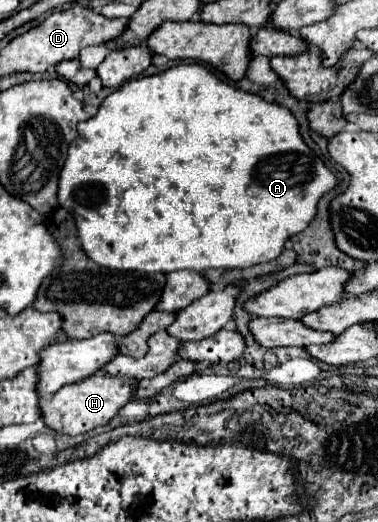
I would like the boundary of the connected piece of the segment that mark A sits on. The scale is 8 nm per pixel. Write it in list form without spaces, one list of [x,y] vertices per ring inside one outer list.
[[[179,64],[153,76],[127,80],[119,90],[109,94],[99,112],[79,122],[79,138],[69,148],[69,156],[59,174],[59,204],[69,210],[77,222],[77,236],[87,256],[99,266],[111,270],[139,270],[139,272],[175,272],[175,270],[209,270],[209,268],[247,268],[261,262],[275,260],[285,242],[305,230],[317,214],[317,204],[323,194],[337,184],[335,174],[321,162],[321,158],[305,144],[299,134],[299,122],[293,112],[281,104],[265,102],[257,94],[243,92],[223,80],[201,64]]]

